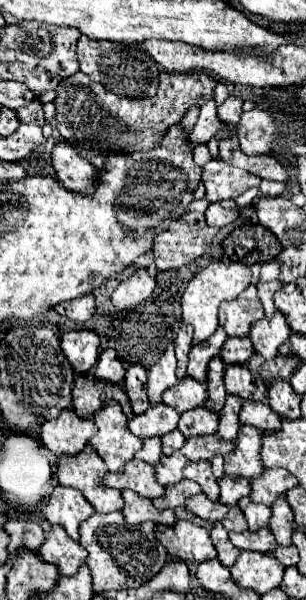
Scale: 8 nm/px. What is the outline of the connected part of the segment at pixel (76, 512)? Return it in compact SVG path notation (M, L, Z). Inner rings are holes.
M57 485L53 489L53 493L43 503L41 511L49 523L63 525L67 535L75 541L79 539L79 523L83 523L95 513L93 505L77 489L63 485Z

